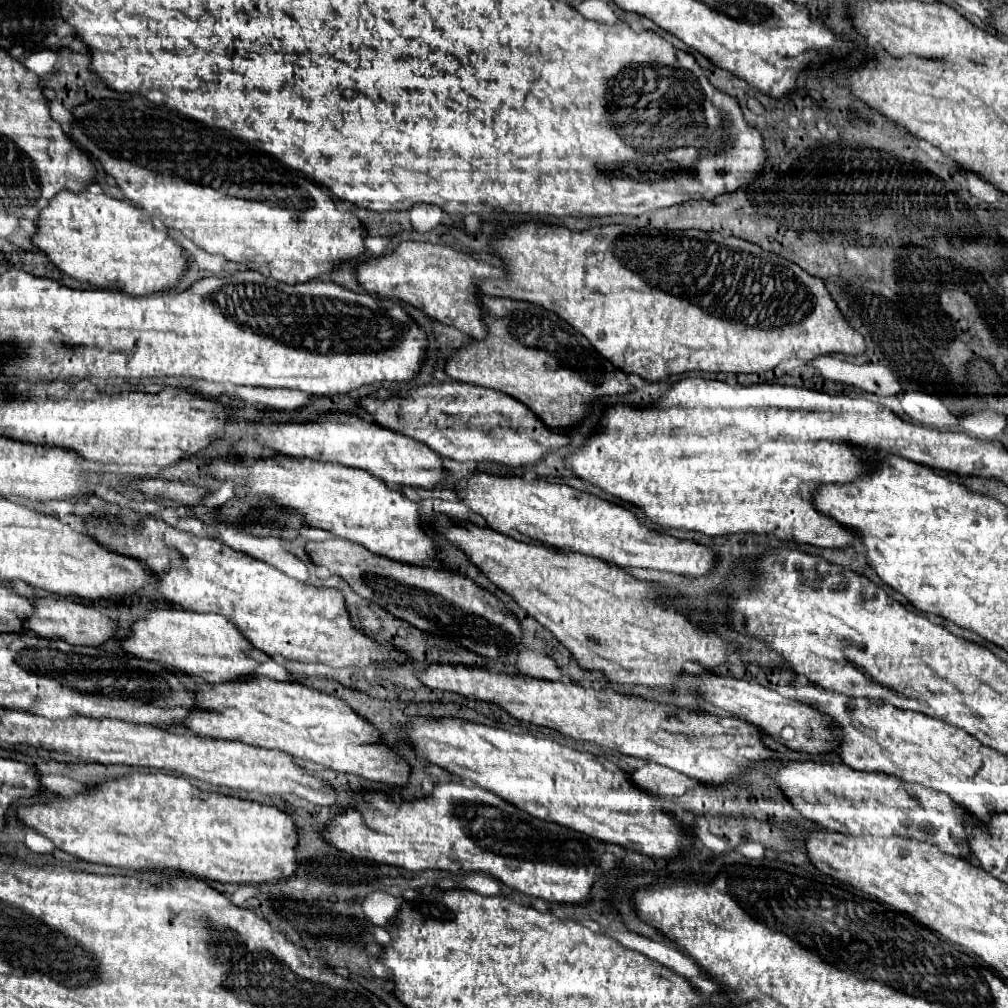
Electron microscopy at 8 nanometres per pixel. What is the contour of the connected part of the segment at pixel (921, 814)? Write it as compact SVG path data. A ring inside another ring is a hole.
M786 763L786 765L780 765L776 769L776 775L778 775L778 783L780 783L780 789L782 793L786 795L786 799L792 803L794 809L798 809L806 819L822 825L824 829L828 831L836 831L836 833L844 833L844 835L854 835L854 837L864 837L864 835L878 835L878 837L906 837L906 839L916 839L916 841L928 841L930 845L938 847L940 851L952 855L952 857L960 857L960 859L966 859L970 857L970 845L964 841L964 831L968 827L980 827L980 829L986 829L986 825L982 825L982 821L958 821L956 817L962 817L964 815L964 807L960 807L958 803L954 803L946 793L938 793L938 791L930 791L922 785L910 785L898 777L889 776L884 773L866 773L866 771L856 771L856 769L850 769L848 765L840 765L840 763Z

